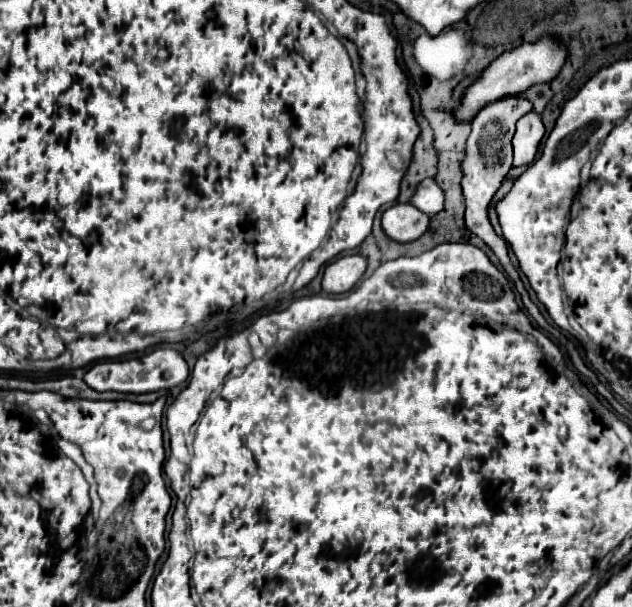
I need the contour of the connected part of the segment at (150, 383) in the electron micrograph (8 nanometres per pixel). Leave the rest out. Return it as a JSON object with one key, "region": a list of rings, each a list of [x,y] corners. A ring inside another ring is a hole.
{"region":[[[156,348],[152,352],[144,354],[142,358],[126,358],[126,360],[100,360],[96,362],[86,374],[84,382],[98,390],[116,390],[116,392],[134,392],[134,394],[144,394],[144,392],[156,392],[156,390],[168,390],[172,386],[178,386],[186,382],[188,378],[188,364],[182,358],[180,352],[172,348]]]}

